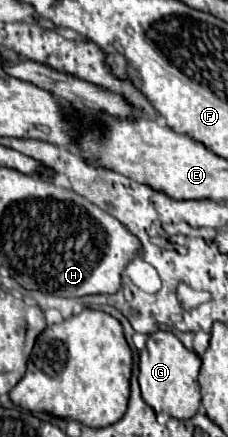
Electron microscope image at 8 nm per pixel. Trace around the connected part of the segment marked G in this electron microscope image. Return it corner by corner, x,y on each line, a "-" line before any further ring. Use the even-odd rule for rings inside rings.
158,330
148,336
146,348
139,355
138,366
138,384
142,390
142,400
150,408
178,420
188,420
196,414
200,406
200,386
196,380
200,370
200,358
194,350
184,348
184,344
172,332

